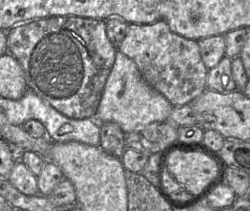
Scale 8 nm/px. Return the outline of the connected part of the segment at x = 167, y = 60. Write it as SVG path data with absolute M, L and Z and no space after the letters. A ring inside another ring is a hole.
M165 21L128 24L126 35L117 50L136 63L144 80L173 107L189 104L207 89L208 69L201 59L197 41L173 33Z

